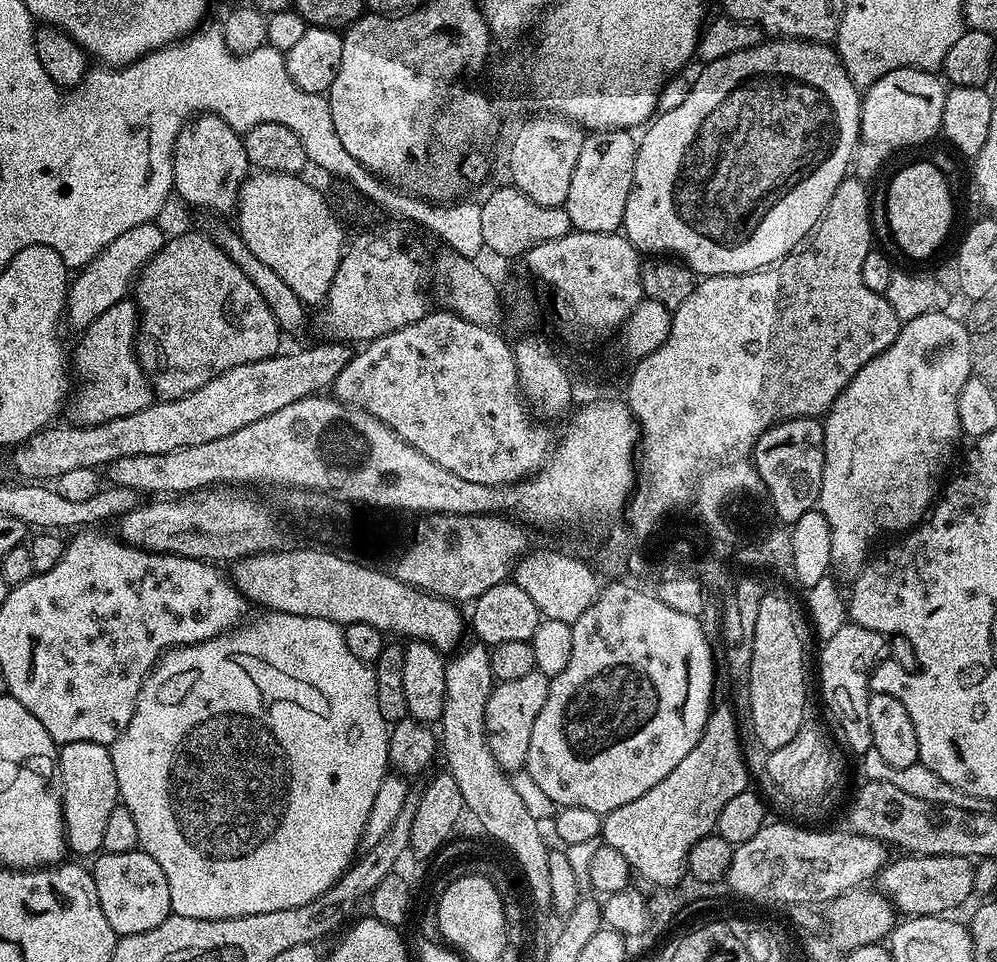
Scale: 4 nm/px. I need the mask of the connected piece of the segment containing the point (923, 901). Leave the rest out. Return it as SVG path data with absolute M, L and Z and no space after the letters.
M904 854L899 858L901 860L893 859L885 864L874 880L875 887L888 897L897 913L905 917L943 917L944 912L954 911L959 904L967 902L968 895L973 895L976 886L976 870L969 857Z

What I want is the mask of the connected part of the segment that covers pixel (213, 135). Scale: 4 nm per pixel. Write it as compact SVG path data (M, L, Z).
M207 114L197 115L189 119L184 129L174 142L172 155L172 186L177 197L180 197L193 209L205 208L208 212L228 212L235 209L240 201L240 188L250 175L250 165L246 158L244 141L241 133L235 132L220 116Z

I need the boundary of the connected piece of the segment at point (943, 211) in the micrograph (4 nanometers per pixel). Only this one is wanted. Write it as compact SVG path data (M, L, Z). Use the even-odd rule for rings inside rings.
M930 162L908 164L898 169L888 184L888 228L892 231L893 242L912 260L934 255L952 228L952 188L948 184L951 184L949 177L943 176Z

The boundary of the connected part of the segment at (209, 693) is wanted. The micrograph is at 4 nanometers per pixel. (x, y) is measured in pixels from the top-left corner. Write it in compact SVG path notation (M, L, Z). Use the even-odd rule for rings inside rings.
M271 610L265 611L263 614L265 616L258 617L253 624L244 622L209 640L168 649L156 661L156 665L142 682L142 690L138 694L138 702L134 706L134 714L130 718L126 730L110 745L112 761L114 762L114 774L118 778L120 800L128 807L131 816L134 817L134 823L138 829L140 848L146 854L150 854L150 858L154 858L154 862L158 862L158 866L162 866L162 874L166 874L166 882L170 882L170 902L172 903L172 911L177 916L202 918L203 920L229 920L230 918L249 916L250 914L270 914L270 910L290 910L290 906L302 906L306 902L321 896L327 888L331 888L339 880L340 875L353 863L360 847L366 818L370 818L370 806L374 806L374 794L378 791L378 786L382 786L382 778L390 768L388 762L390 724L389 721L382 718L382 713L378 711L376 670L372 664L362 662L358 658L354 658L354 654L350 654L350 646L346 646L344 628L326 618L306 618L298 614L286 614L285 612L273 612Z

